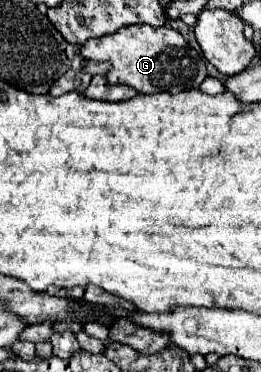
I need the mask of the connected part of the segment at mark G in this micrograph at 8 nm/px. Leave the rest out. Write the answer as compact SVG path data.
M150 24L124 26L118 32L108 34L104 38L88 40L86 44L82 44L80 54L82 54L82 58L92 60L92 62L110 62L112 70L108 72L108 84L126 84L126 86L138 90L140 94L156 94L156 92L178 94L178 92L184 92L190 88L198 88L202 84L202 80L206 78L206 66L204 66L200 52L190 48L188 42L184 40L184 36L170 26L160 26L160 28L154 28Z

